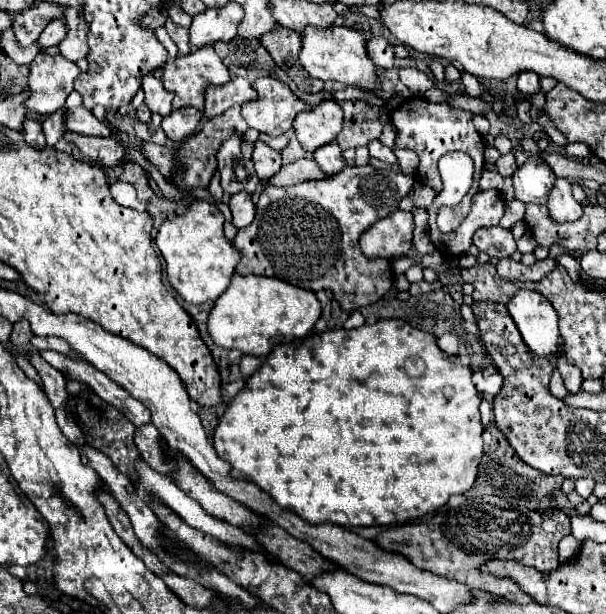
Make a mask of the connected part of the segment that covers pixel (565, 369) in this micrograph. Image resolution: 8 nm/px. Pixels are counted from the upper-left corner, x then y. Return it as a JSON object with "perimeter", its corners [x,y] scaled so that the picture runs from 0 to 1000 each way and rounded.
{"perimeter":[[[924,580],[921,590],[917,590],[917,596],[921,596],[924,609],[927,609],[927,619],[931,619],[934,635],[944,638],[944,642],[957,638],[957,635],[960,635],[960,622],[964,622],[957,603],[947,599],[947,593],[941,593],[941,590],[934,586],[934,580]]]}

